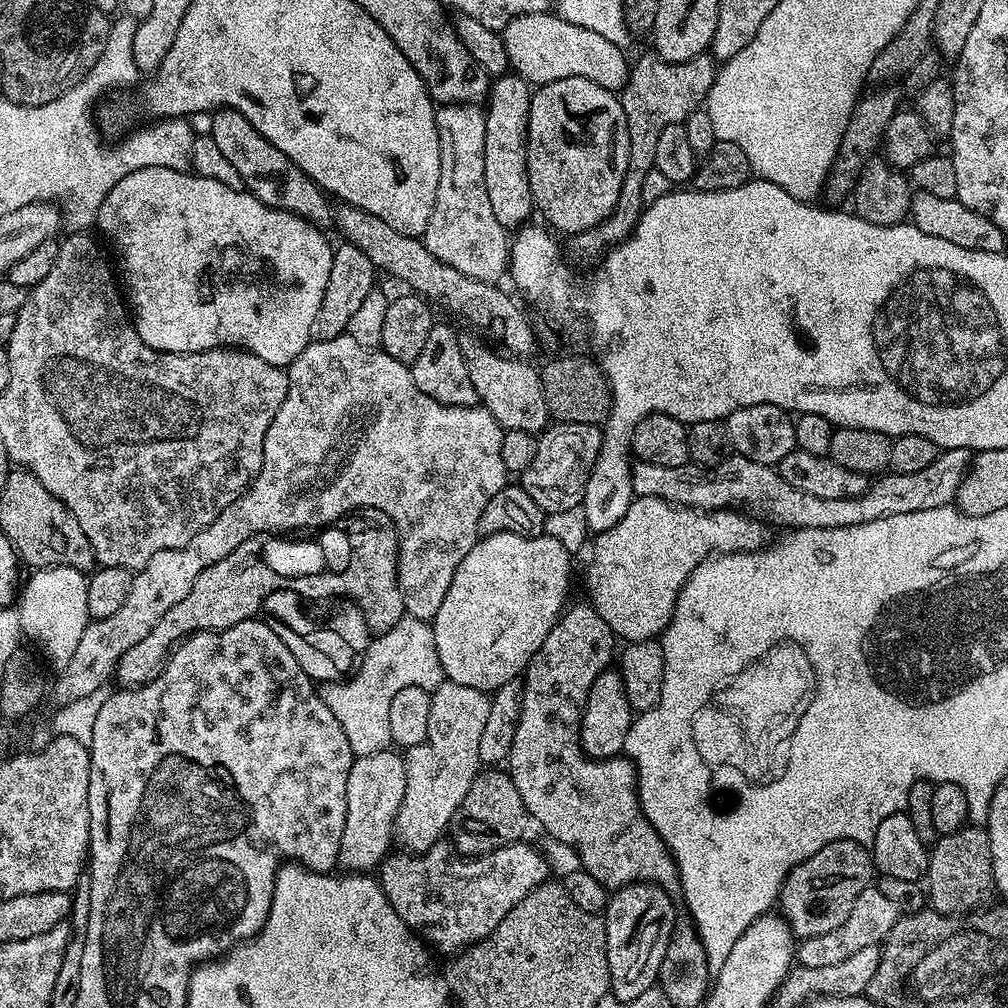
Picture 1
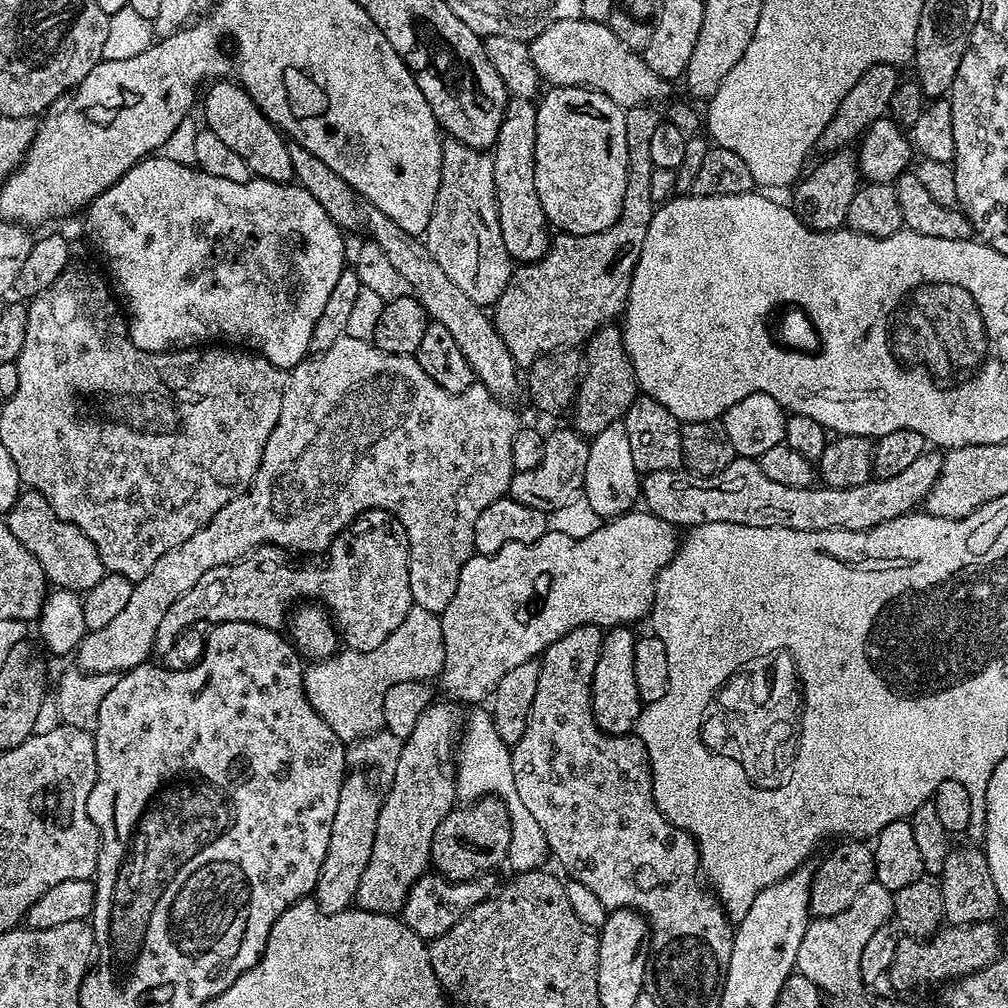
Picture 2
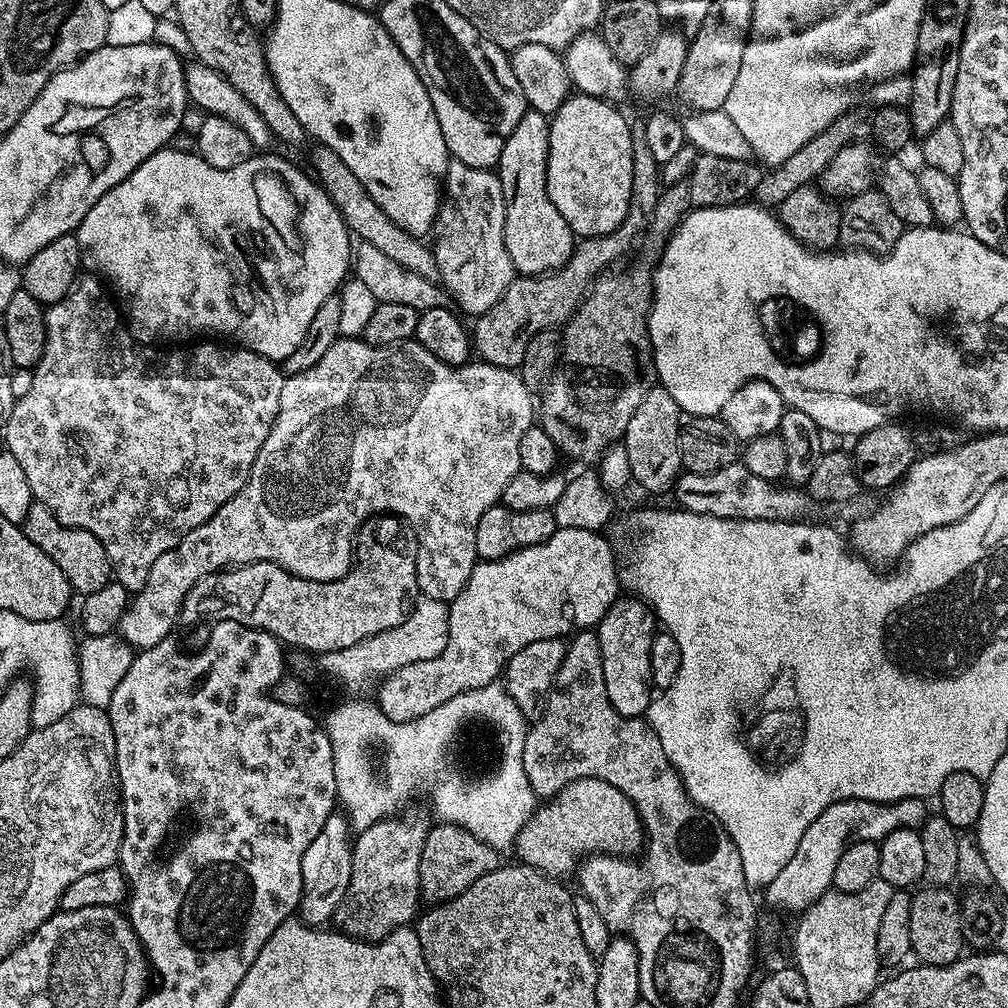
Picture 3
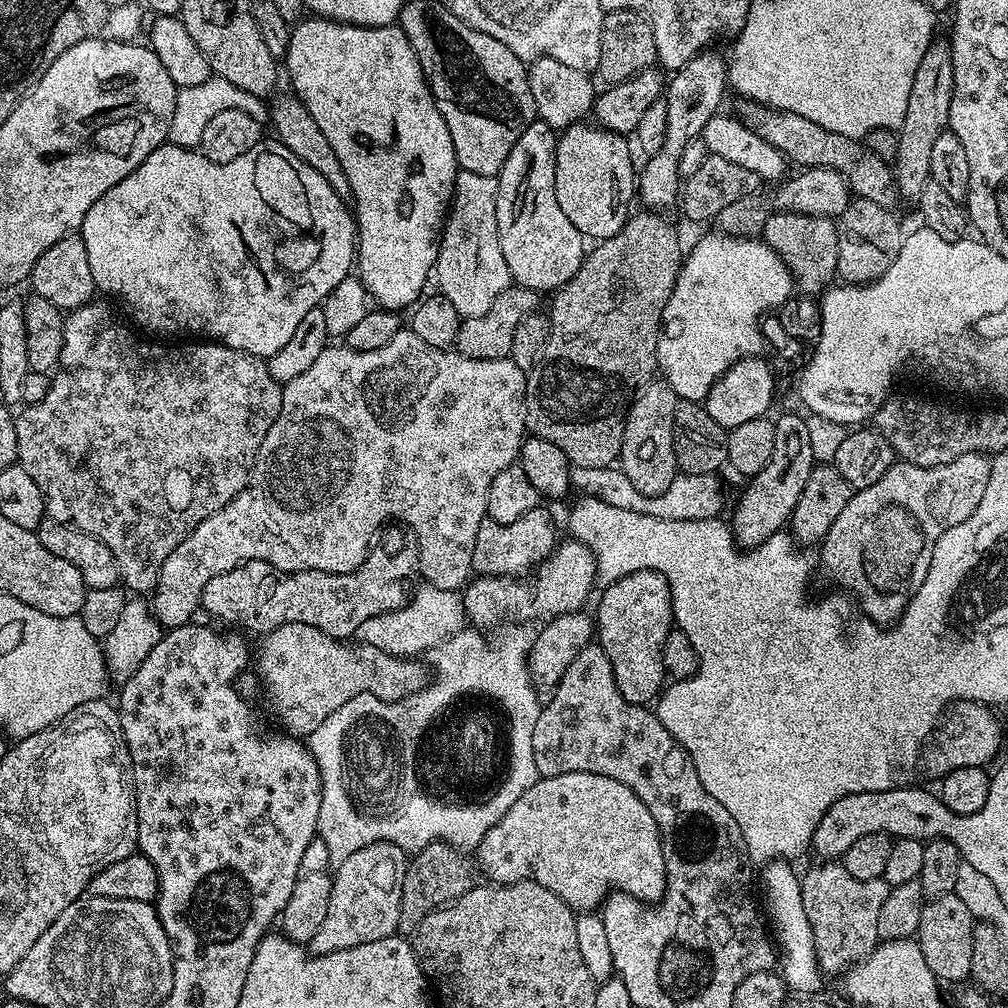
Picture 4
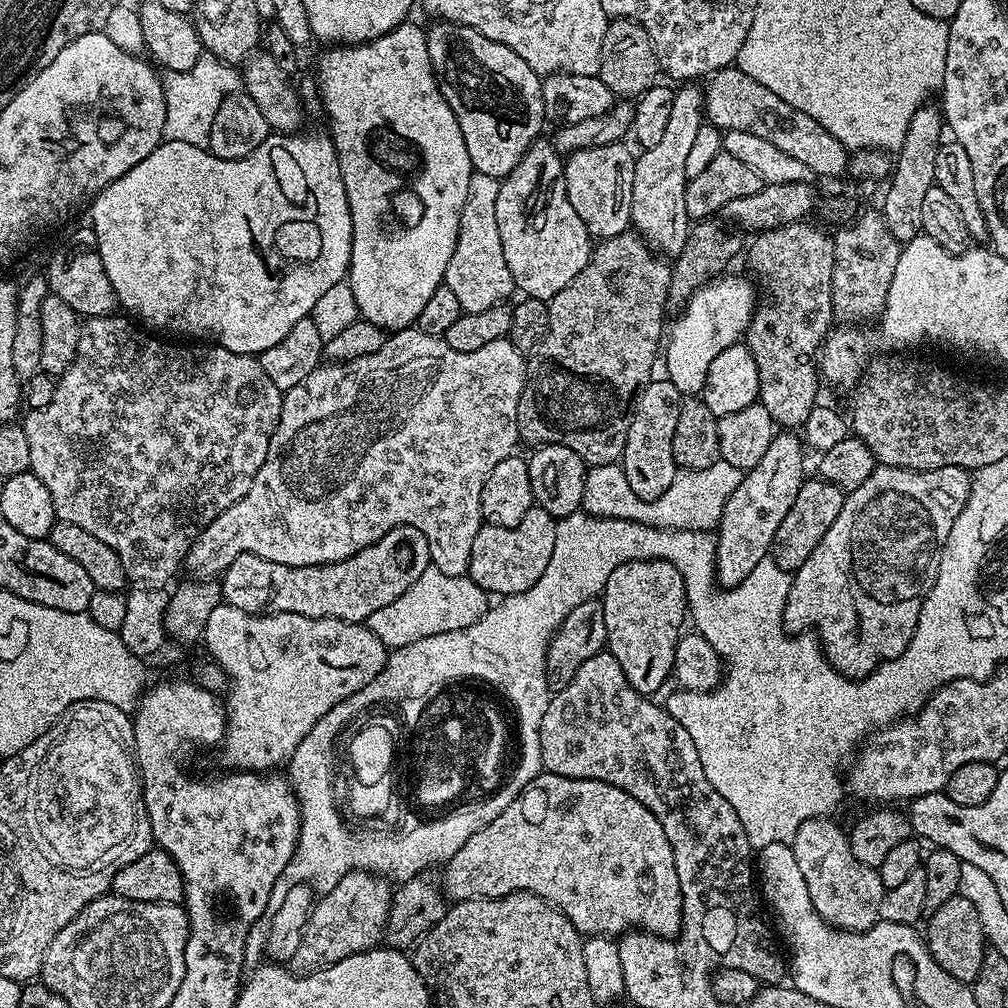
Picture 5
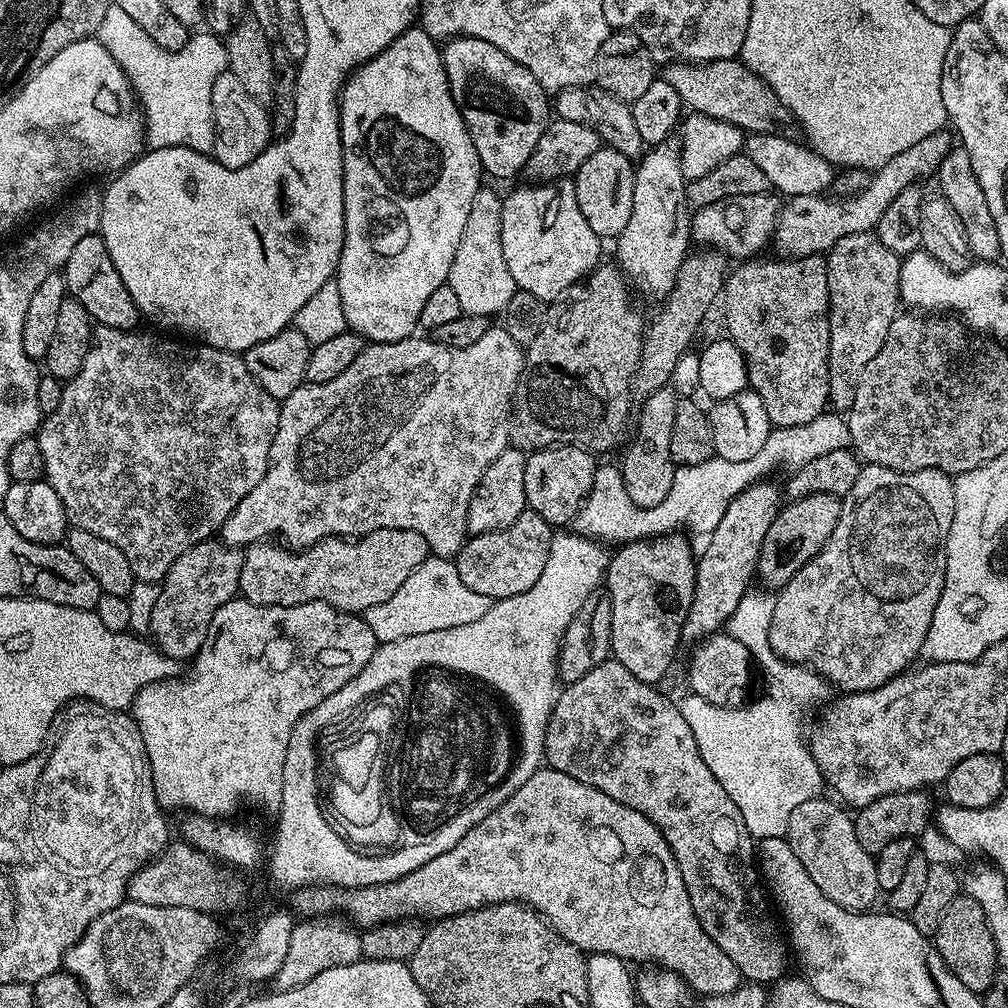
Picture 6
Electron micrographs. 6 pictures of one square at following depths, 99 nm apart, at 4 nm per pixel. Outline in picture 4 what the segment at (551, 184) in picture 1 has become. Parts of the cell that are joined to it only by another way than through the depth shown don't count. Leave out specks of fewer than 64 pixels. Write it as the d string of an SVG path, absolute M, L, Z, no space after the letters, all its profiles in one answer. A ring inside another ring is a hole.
M581 122L579 124L571 124L569 128L563 129L559 133L558 139L556 141L556 197L558 198L558 206L562 206L562 214L566 214L566 218L570 218L570 222L574 222L574 226L584 235L586 238L591 238L593 236L593 241L599 242L610 238L614 234L618 234L618 230L622 230L622 226L626 221L630 219L630 211L628 212L628 207L631 206L632 200L634 204L634 197L638 192L638 172L634 167L628 168L632 164L632 152L633 149L630 147L629 141L618 135L616 132L605 132L599 127L591 126L592 128L587 128L587 123Z

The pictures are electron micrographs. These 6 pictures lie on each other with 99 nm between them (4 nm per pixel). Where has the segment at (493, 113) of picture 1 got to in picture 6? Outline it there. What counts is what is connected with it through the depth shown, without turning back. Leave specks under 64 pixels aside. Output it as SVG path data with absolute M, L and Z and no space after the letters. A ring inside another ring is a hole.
M571 179L540 182L532 188L516 188L503 197L502 255L519 291L551 302L601 263L602 240L590 230L586 218L582 218Z

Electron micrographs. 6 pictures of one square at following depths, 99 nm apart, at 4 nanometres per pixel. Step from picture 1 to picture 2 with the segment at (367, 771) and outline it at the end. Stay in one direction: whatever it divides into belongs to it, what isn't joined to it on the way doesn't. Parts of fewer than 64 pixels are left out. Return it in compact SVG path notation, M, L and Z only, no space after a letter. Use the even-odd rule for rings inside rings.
M360 770L349 771L342 782L342 790L338 790L338 810L334 814L334 826L330 826L330 846L326 846L326 858L314 893L317 906L326 914L345 912L353 907L358 882L362 882L366 862L370 862L370 850L374 850L382 796L364 775Z

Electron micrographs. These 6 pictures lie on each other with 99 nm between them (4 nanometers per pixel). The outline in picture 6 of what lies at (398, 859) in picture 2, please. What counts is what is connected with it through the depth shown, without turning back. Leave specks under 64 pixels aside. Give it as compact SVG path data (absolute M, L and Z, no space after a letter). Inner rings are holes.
M304 918L297 923L290 936L290 950L282 961L282 968L274 977L274 984L281 992L310 982L322 970L346 966L361 959L360 932L344 918Z

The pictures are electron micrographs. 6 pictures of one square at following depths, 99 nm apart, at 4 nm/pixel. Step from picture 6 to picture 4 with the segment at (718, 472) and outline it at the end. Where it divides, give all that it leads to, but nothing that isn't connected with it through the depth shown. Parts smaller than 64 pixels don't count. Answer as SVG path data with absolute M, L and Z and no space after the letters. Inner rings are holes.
M576 468L572 474L572 483L584 491L585 497L608 502L610 506L622 506L622 510L634 510L638 514L650 514L667 520L710 520L720 513L720 484L715 475L686 476L678 474L674 482L662 494L643 496L634 490L634 482L626 478L623 468Z

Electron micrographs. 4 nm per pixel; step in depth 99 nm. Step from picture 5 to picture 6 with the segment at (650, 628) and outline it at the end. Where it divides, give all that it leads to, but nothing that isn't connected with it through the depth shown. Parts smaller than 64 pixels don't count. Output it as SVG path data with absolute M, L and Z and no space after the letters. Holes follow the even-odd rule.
M663 534L647 540L630 540L627 544L619 545L615 549L617 552L611 553L606 569L606 594L612 599L611 655L626 666L634 678L653 686L661 683L659 680L667 674L676 656L676 646L682 642L684 620L692 604L697 557L694 552L692 556L687 538L684 534Z

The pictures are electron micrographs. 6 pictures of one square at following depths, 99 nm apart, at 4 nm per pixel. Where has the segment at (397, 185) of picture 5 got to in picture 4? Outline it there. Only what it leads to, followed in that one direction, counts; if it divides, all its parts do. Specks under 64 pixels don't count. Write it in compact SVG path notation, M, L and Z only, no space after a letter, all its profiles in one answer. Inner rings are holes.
M304 18L292 28L292 37L286 57L287 64L288 76L292 79L291 91L299 96L306 106L306 110L310 110L314 122L318 122L318 127L322 129L322 134L326 134L326 142L330 142L330 146L334 146L334 154L338 154L338 162L342 162L342 170L346 170L346 178L350 182L351 199L356 200L354 219L358 251L355 263L358 265L358 279L364 283L369 297L375 303L376 300L380 303L377 305L381 309L411 309L421 299L422 293L425 291L425 289L423 290L424 283L433 275L436 258L440 254L439 239L443 233L444 222L456 190L458 165L454 154L454 142L450 138L450 130L438 110L436 99L432 97L432 90L428 86L428 77L425 76L422 66L418 62L418 54L410 42L410 38L396 24L387 24L381 28L360 28L356 24L339 24L337 20Z

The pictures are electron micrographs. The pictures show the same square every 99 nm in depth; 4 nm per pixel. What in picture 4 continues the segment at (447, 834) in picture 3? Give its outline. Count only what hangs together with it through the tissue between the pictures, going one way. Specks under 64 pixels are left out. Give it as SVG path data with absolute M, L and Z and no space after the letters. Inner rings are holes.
M437 842L435 844L431 844L430 846L426 846L424 849L422 849L421 852L415 853L415 855L413 855L411 859L409 859L408 869L406 870L406 874L404 875L404 882L400 887L400 889L402 890L402 902L400 903L400 928L401 929L406 930L406 928L408 928L408 930L415 930L415 928L418 927L418 925L420 925L420 923L422 923L422 921L425 918L427 918L431 912L437 912L439 908L443 908L445 904L450 904L452 903L452 901L457 900L459 896L461 896L462 894L466 894L469 888L473 887L473 884L474 884L474 880L472 880L473 865L470 863L470 860L469 860L470 865L468 865L468 860L464 856L467 856L467 855L465 855L465 853L461 851L461 849L454 847L452 844Z

